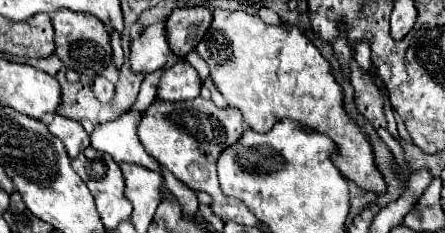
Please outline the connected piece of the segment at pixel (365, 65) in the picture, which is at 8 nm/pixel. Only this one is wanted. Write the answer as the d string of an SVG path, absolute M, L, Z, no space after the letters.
M360 44L356 54L354 54L354 58L356 58L356 62L368 74L371 65L371 50L368 48L368 44Z

